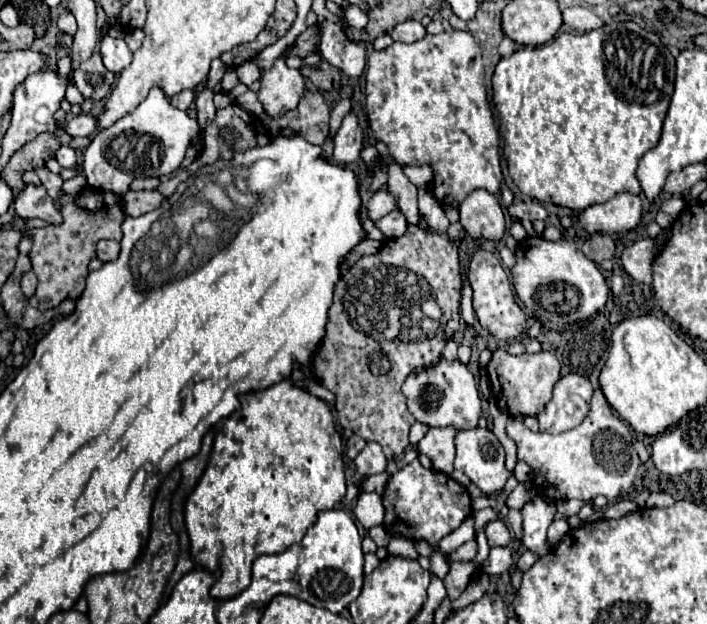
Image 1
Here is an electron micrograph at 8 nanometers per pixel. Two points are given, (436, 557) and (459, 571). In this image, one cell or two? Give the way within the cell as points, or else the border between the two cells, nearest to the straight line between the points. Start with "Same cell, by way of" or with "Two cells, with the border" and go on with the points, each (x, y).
Two cells, with the border (443, 579), (447, 575), (447, 572), (449, 572), (449, 564), (447, 564), (447, 558)

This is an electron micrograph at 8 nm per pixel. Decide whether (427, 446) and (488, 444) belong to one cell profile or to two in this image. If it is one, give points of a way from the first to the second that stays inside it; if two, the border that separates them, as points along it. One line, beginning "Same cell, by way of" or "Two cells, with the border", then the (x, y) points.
Two cells, with the border (454, 469), (453, 460), (456, 454), (454, 437), (458, 431)

